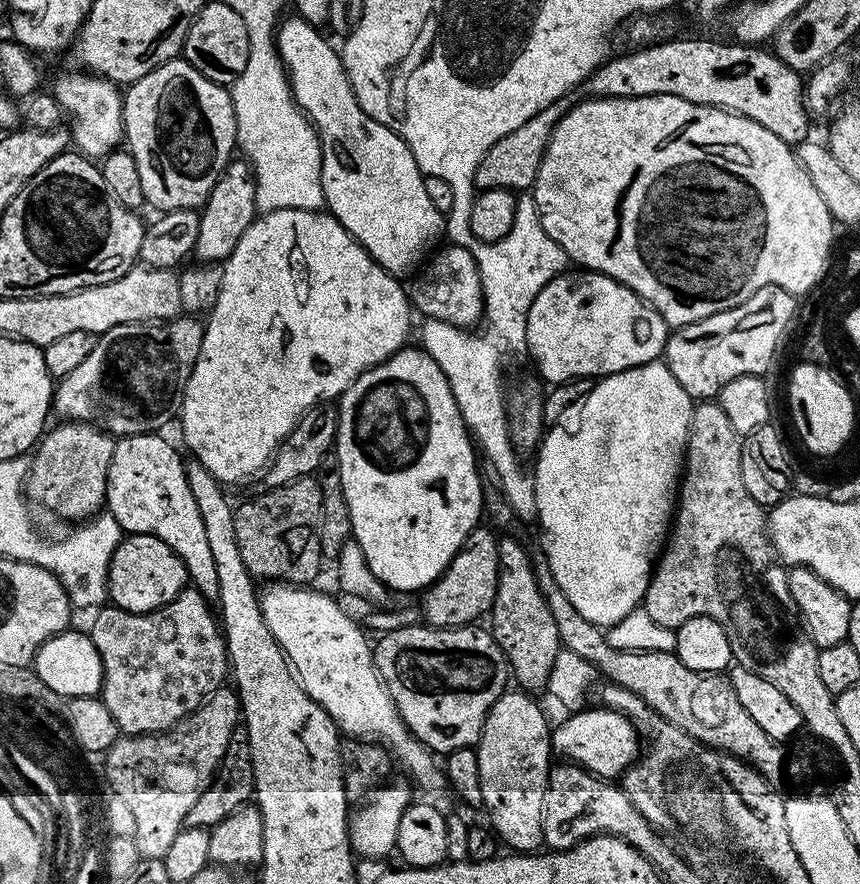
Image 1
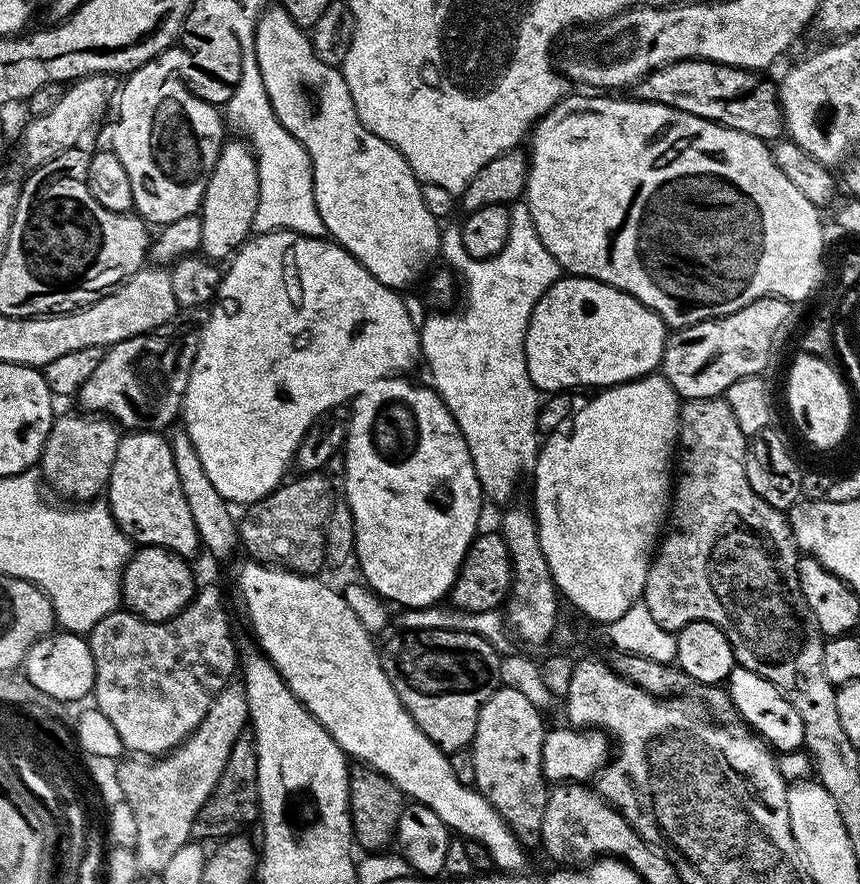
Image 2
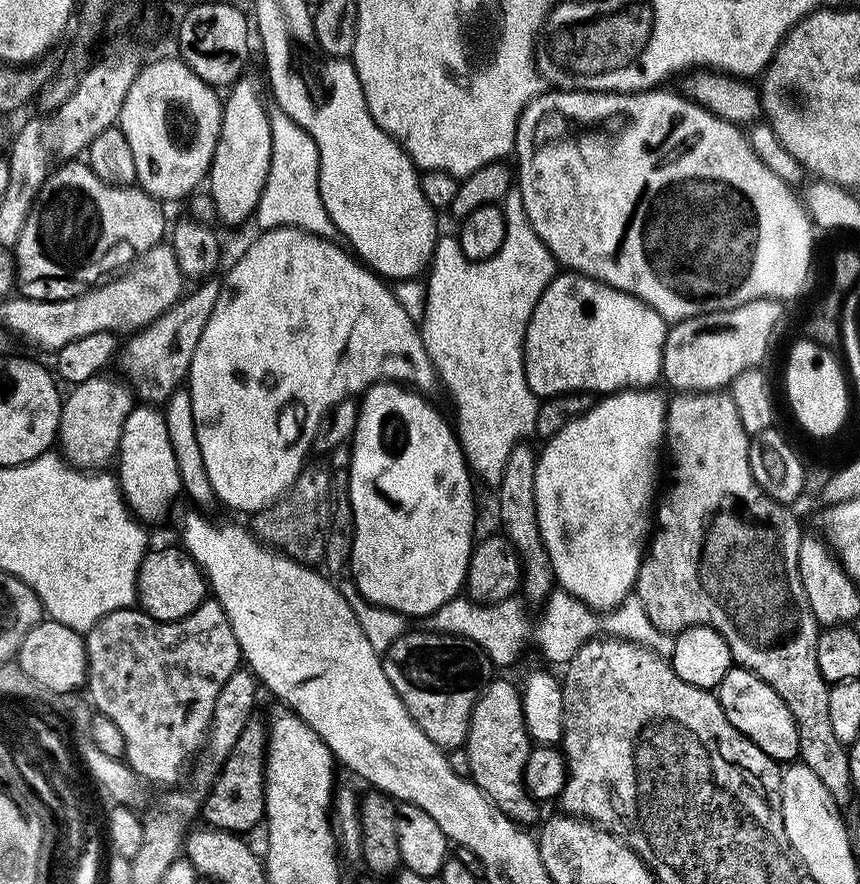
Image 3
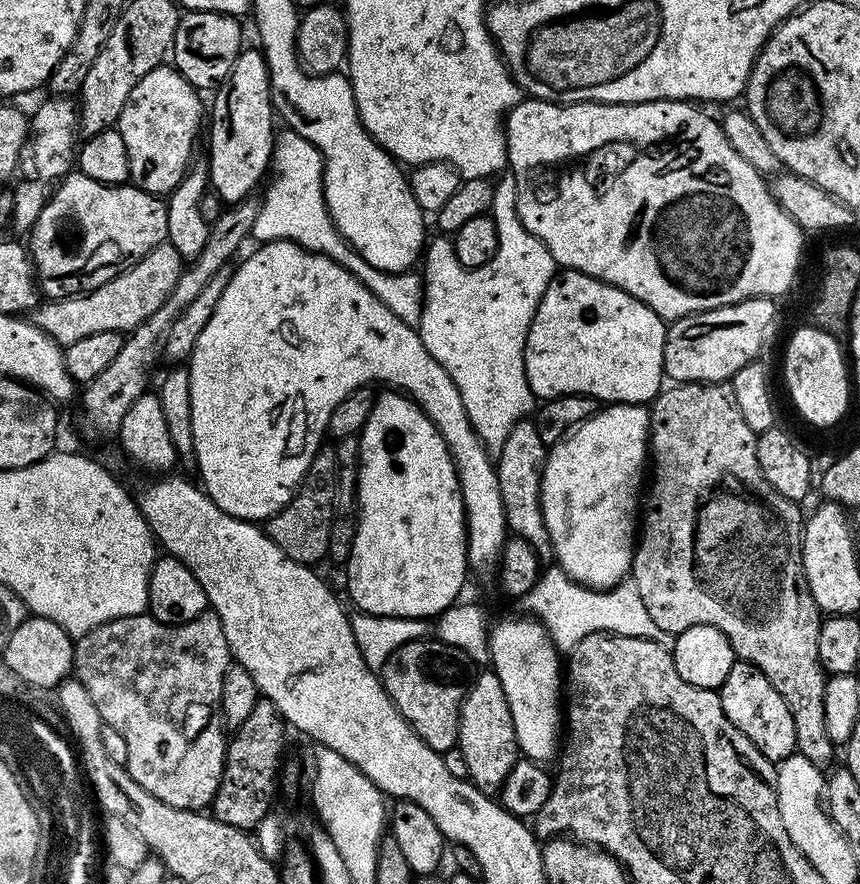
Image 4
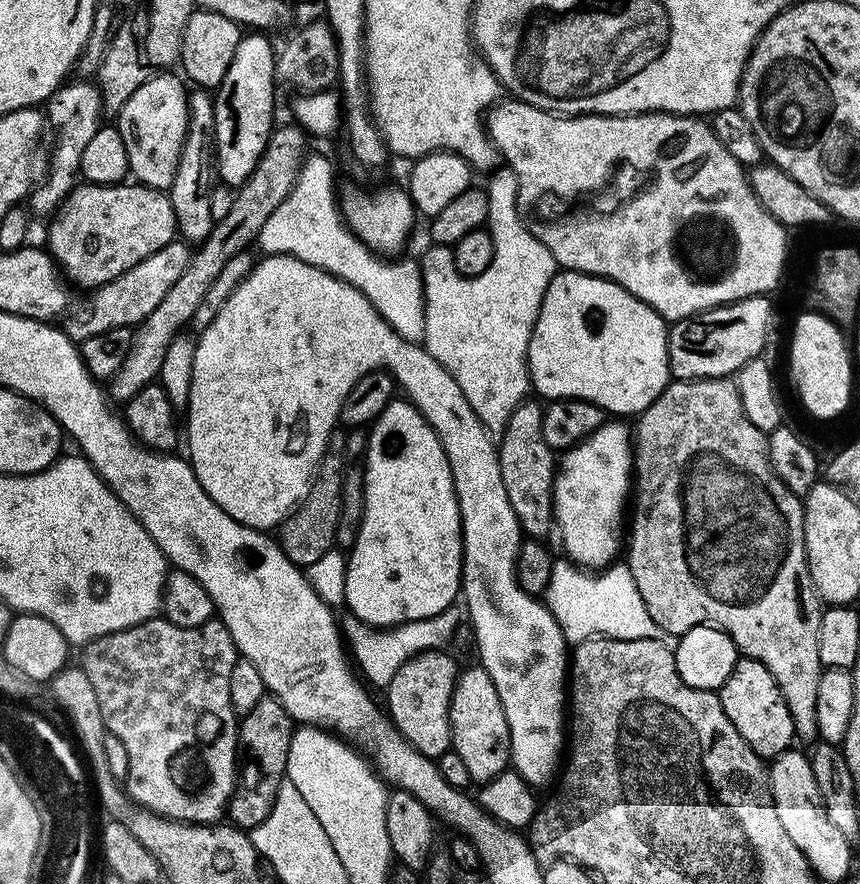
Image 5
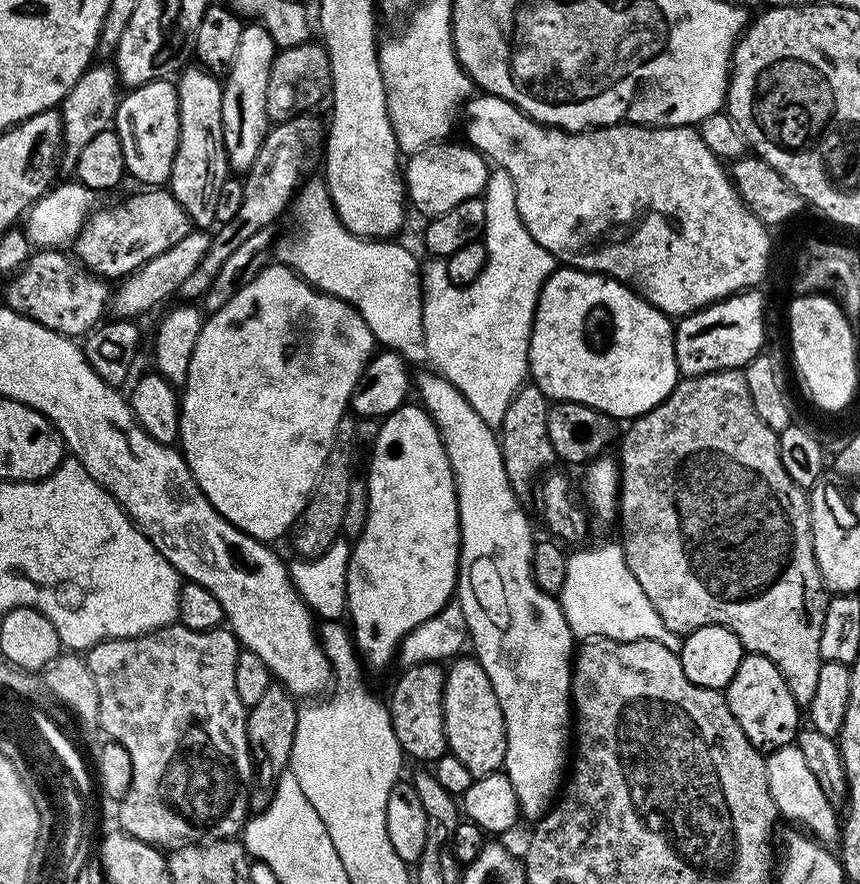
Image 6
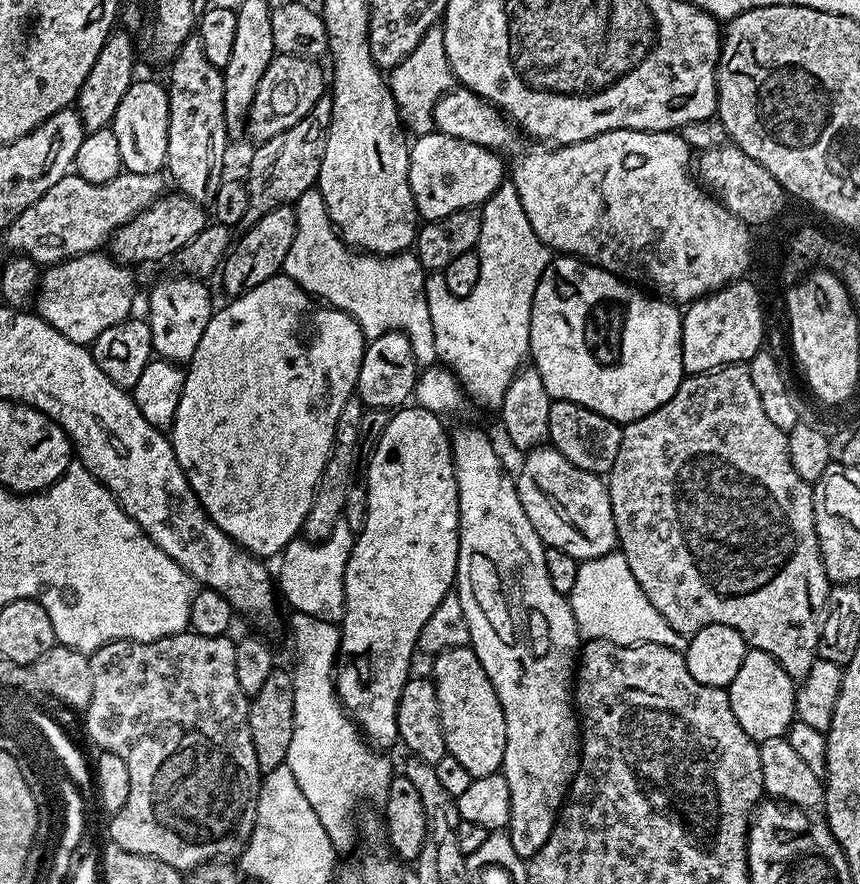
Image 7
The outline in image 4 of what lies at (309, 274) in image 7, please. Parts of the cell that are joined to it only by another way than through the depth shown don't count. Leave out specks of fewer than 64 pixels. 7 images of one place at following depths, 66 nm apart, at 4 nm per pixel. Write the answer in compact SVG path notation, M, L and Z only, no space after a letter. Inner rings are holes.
M291 130L277 135L274 140L274 175L268 194L259 203L251 239L256 242L289 240L320 252L344 268L350 270L380 301L402 322L419 325L424 313L424 281L415 271L383 272L358 255L355 248L341 236L324 201L324 155L306 138Z

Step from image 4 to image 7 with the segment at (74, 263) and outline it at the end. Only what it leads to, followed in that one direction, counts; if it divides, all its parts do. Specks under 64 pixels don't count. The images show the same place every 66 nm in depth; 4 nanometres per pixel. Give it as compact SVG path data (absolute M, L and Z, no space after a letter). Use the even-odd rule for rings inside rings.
M175 195L160 196L150 207L113 232L112 239L106 245L112 259L120 264L137 266L136 264L148 264L151 260L164 260L167 256L175 257L182 246L186 246L186 242L202 234L202 230L210 223L205 205L194 202L186 195Z

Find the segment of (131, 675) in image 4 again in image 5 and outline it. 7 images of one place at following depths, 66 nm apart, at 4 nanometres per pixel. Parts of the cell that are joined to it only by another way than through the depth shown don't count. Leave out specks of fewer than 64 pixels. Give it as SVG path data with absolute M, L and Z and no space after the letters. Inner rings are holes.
M149 618L133 624L131 628L99 636L82 648L82 667L86 678L90 678L94 686L94 694L98 694L98 706L104 719L104 727L120 739L122 746L126 746L126 754L130 758L126 777L127 795L139 807L147 808L154 815L165 816L168 820L181 820L184 824L217 823L225 815L238 779L238 744L233 739L233 729L231 732L228 728L207 728L204 724L197 728L168 728L168 704L209 704L209 714L217 716L224 724L230 723L232 716L234 717L230 698L232 664L212 664L210 657L200 653L200 643L208 639L217 640L224 648L233 647L232 636L219 619L213 618L199 629L179 628L167 618ZM204 739L220 740L216 748L208 752L208 765L205 768L180 765L184 752L190 751L199 740Z

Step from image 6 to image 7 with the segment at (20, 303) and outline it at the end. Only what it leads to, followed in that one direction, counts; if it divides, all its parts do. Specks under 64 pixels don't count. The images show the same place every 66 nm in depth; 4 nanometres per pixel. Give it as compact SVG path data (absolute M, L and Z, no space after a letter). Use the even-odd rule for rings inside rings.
M100 250L71 256L59 264L49 264L43 269L40 287L36 289L35 315L58 330L58 334L70 338L70 342L90 346L102 330L110 330L110 326L133 315L136 276L132 272L135 271L129 265L118 263Z

